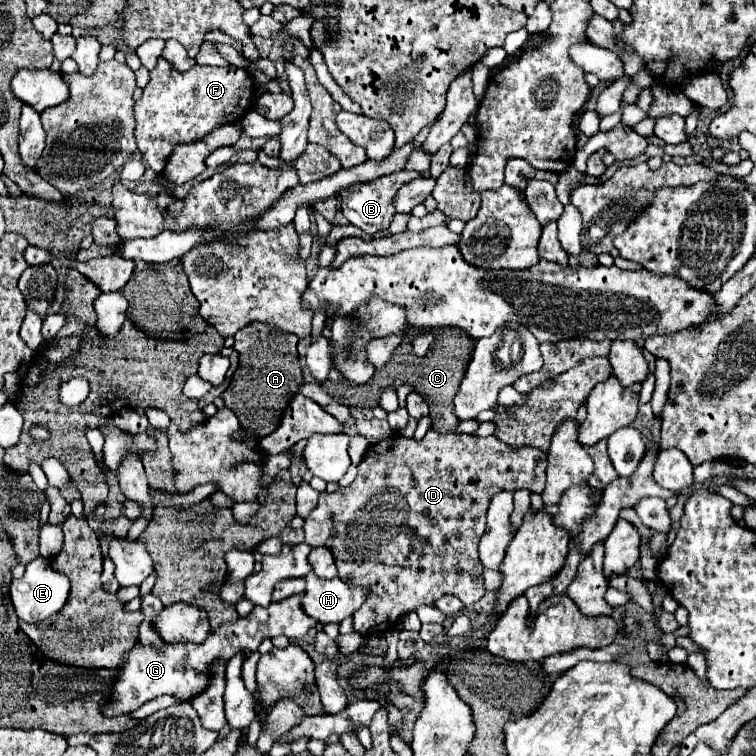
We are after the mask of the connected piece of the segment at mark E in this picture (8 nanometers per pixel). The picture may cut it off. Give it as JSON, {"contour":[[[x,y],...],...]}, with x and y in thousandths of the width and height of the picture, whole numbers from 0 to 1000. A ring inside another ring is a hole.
{"contour":[[[56,735],[45,738],[37,749],[34,757],[26,767],[16,767],[13,770],[13,794],[19,799],[19,807],[24,812],[26,820],[34,823],[53,823],[69,812],[74,812],[90,794],[90,780],[93,780],[93,770],[85,759],[77,759],[66,751],[66,743]]]}

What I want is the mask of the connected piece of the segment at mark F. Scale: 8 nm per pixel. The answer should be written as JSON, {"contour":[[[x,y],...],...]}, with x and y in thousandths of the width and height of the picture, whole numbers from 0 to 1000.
{"contour":[[[209,77],[206,90],[198,95],[198,108],[188,119],[188,130],[177,140],[180,153],[180,190],[190,214],[212,230],[230,193],[257,188],[275,177],[275,172],[307,161],[315,148],[336,140],[336,108],[325,93],[310,87],[262,87],[249,95],[233,95],[220,79]]]}

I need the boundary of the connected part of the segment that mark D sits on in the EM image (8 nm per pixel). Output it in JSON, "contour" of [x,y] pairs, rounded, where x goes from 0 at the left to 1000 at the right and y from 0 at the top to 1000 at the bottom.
{"contour":[[[569,566],[563,571],[563,577],[550,585],[548,579],[511,579],[503,587],[495,587],[489,595],[489,601],[481,603],[481,608],[474,614],[474,630],[471,635],[452,648],[444,648],[439,653],[434,651],[423,651],[423,661],[418,675],[413,675],[407,680],[407,685],[402,688],[402,704],[405,704],[405,720],[410,722],[431,722],[442,738],[444,738],[444,751],[447,751],[447,765],[455,767],[460,775],[479,775],[487,780],[487,794],[471,807],[471,812],[466,812],[468,820],[468,833],[479,841],[487,839],[503,839],[513,831],[521,828],[521,823],[526,823],[529,815],[534,815],[537,810],[550,807],[556,799],[571,799],[574,794],[585,791],[587,786],[601,786],[603,791],[611,794],[614,802],[624,802],[627,796],[632,796],[640,788],[640,772],[638,772],[638,749],[632,741],[632,717],[643,701],[643,677],[648,669],[648,661],[653,653],[664,651],[664,648],[701,648],[701,651],[717,651],[720,648],[720,638],[722,638],[722,603],[714,595],[701,595],[701,590],[688,593],[688,595],[672,595],[672,590],[667,590],[667,585],[661,585],[659,579],[632,579],[624,574],[582,574],[574,566]]]}

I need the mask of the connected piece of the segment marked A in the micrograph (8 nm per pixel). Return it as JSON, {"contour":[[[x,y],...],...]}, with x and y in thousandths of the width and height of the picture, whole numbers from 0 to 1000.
{"contour":[[[333,426],[328,431],[323,431],[317,439],[312,439],[312,444],[310,444],[310,450],[312,450],[310,452],[310,463],[317,468],[317,481],[315,481],[312,495],[307,497],[304,511],[296,516],[294,529],[296,529],[296,537],[304,540],[312,548],[317,561],[323,566],[333,569],[341,579],[349,579],[349,577],[360,574],[368,566],[370,553],[378,545],[384,529],[389,526],[389,521],[394,521],[397,511],[402,508],[397,479],[394,479],[394,466],[392,466],[394,444],[386,444],[386,458],[384,458],[382,451],[377,446],[378,442],[385,440],[374,439],[347,426]]]}

